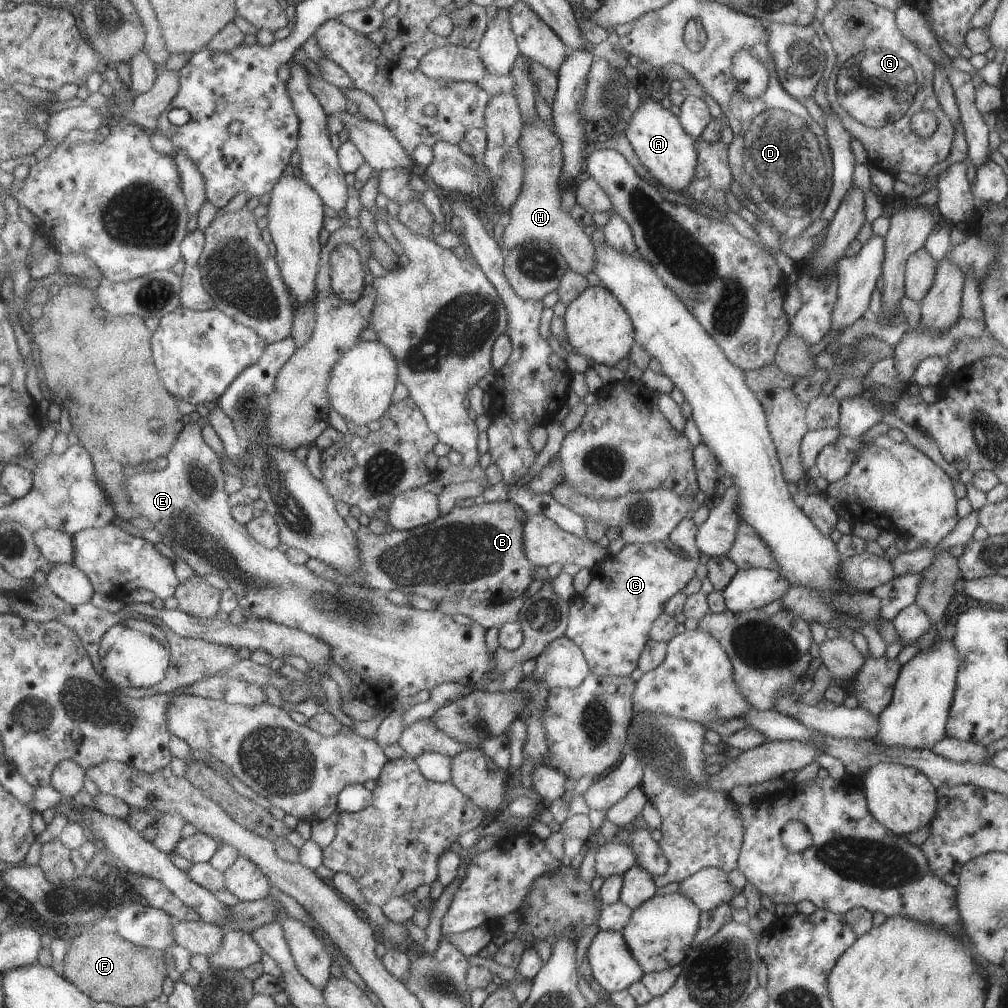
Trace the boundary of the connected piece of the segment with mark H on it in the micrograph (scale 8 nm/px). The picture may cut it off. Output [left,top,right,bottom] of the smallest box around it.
[499,115,595,275]

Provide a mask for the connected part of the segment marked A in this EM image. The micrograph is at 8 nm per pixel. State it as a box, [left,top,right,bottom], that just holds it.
[622,97,697,190]

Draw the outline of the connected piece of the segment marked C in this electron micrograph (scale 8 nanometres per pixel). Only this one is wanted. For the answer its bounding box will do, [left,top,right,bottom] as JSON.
[565,519,701,677]

